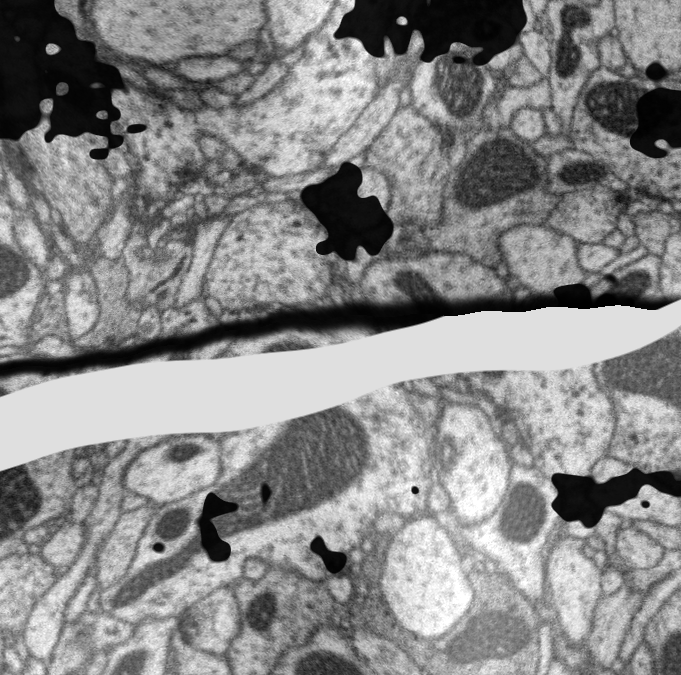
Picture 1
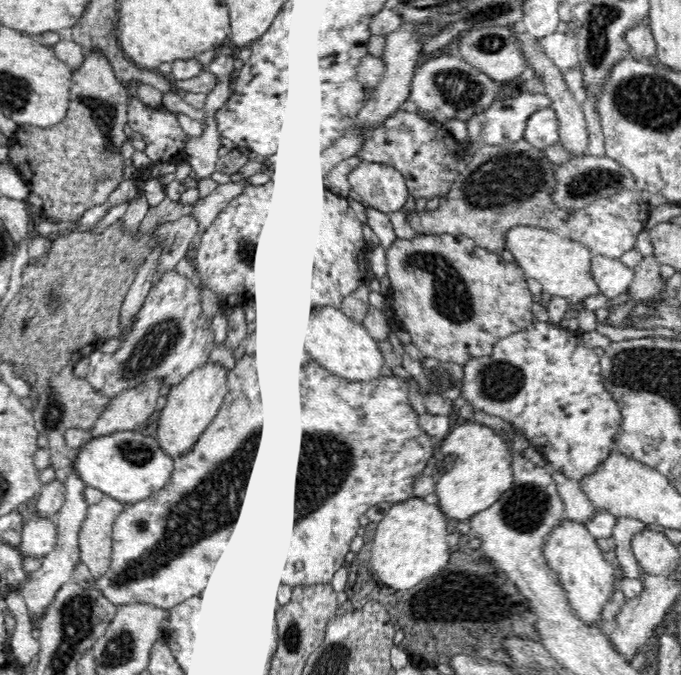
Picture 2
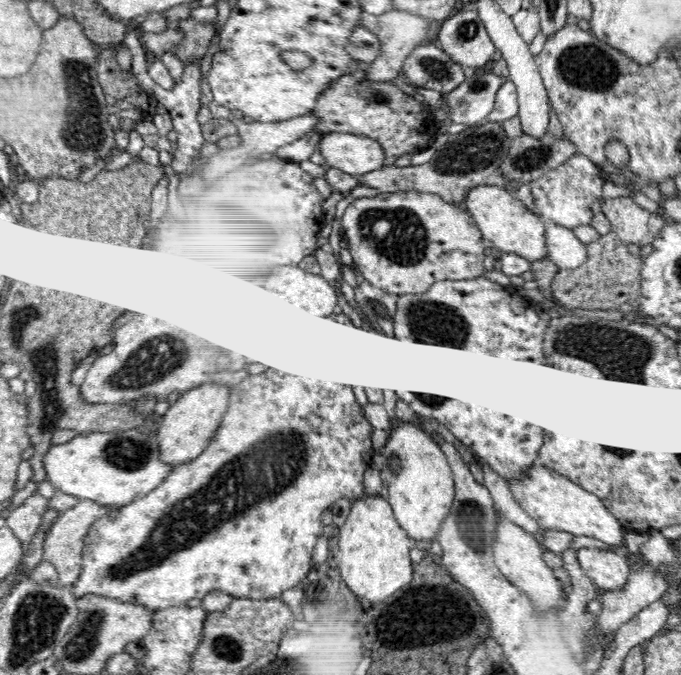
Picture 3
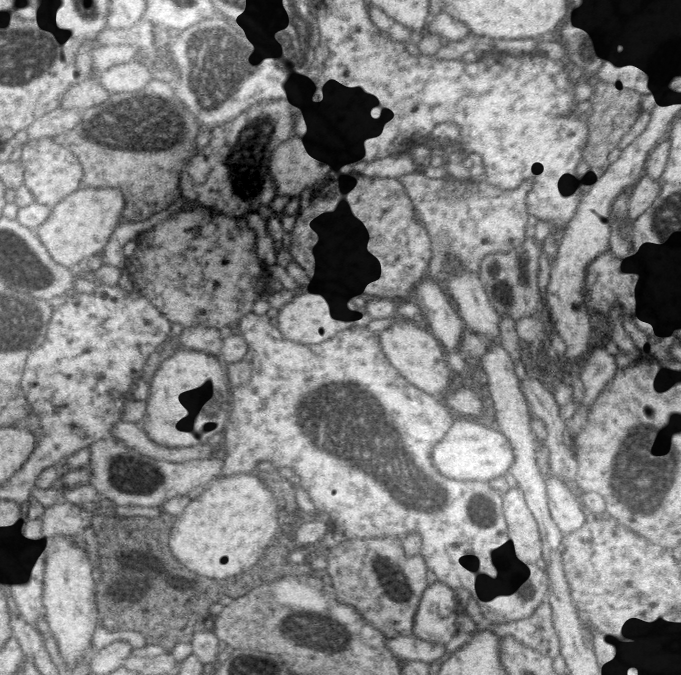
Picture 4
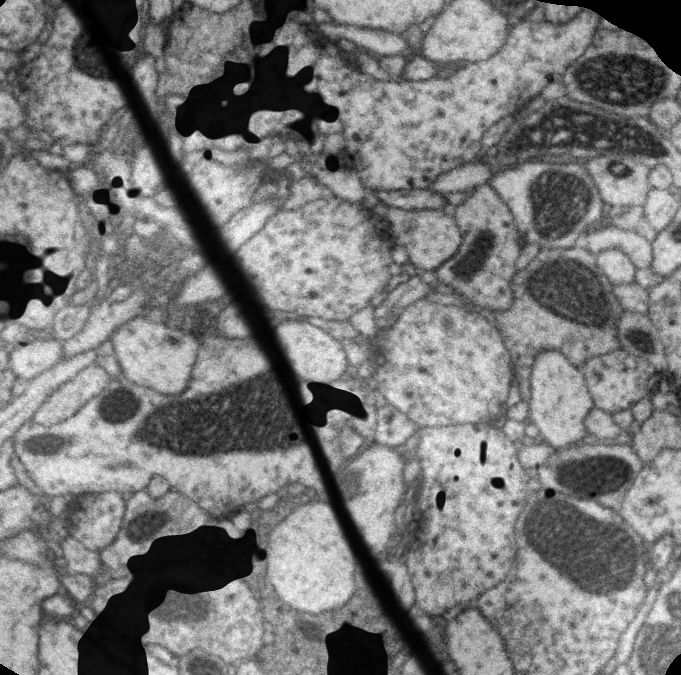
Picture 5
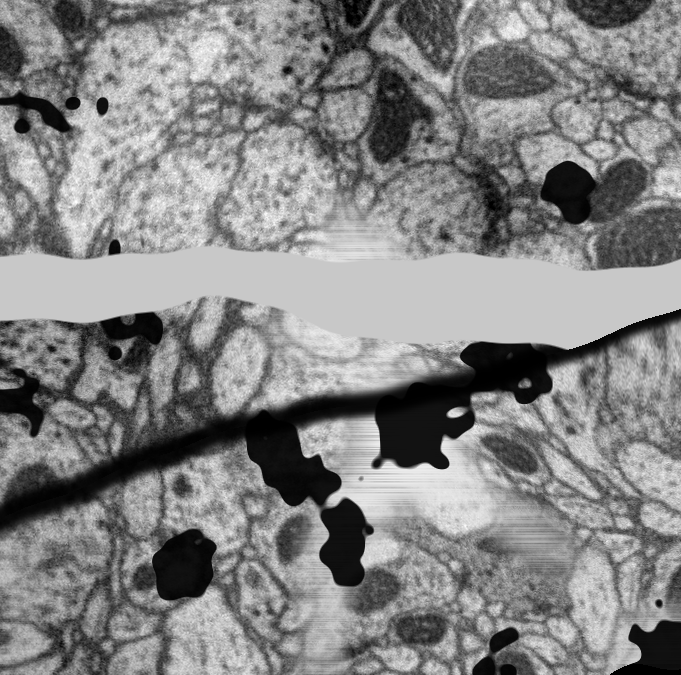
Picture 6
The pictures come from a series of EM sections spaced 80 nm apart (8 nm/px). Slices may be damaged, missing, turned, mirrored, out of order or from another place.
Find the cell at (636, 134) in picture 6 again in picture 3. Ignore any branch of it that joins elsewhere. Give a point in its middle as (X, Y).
(628, 221)

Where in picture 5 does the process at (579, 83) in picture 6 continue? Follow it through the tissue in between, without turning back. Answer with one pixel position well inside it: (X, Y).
(561, 300)

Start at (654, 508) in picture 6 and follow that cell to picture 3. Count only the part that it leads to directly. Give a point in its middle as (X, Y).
(607, 569)

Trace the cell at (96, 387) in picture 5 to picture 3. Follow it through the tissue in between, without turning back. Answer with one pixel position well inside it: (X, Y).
(61, 542)

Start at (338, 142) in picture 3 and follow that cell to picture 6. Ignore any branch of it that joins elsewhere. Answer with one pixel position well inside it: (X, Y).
(346, 113)

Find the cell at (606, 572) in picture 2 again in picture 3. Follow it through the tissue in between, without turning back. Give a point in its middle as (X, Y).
(518, 552)

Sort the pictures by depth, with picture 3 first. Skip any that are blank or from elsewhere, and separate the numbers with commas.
3, 2, 1, 5, 4, 6

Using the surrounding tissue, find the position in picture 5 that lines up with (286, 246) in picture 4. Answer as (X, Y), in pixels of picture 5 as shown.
(384, 309)

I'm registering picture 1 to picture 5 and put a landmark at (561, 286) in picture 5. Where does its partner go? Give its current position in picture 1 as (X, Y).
(503, 172)

